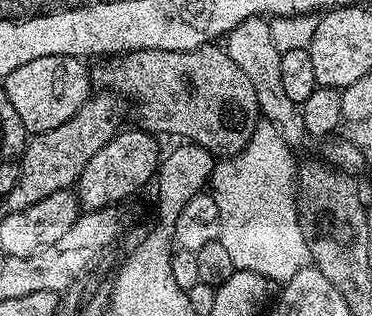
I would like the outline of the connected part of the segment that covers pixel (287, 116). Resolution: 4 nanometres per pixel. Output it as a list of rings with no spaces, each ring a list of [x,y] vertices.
[[[249,17],[227,34],[224,47],[232,61],[240,67],[240,71],[251,80],[252,87],[256,90],[259,112],[263,118],[277,127],[281,137],[289,143],[291,148],[299,148],[298,145],[302,144],[304,139],[307,140],[308,134],[299,106],[292,103],[292,99],[285,94],[284,87],[281,87],[282,53],[272,41],[269,22],[263,17]]]

